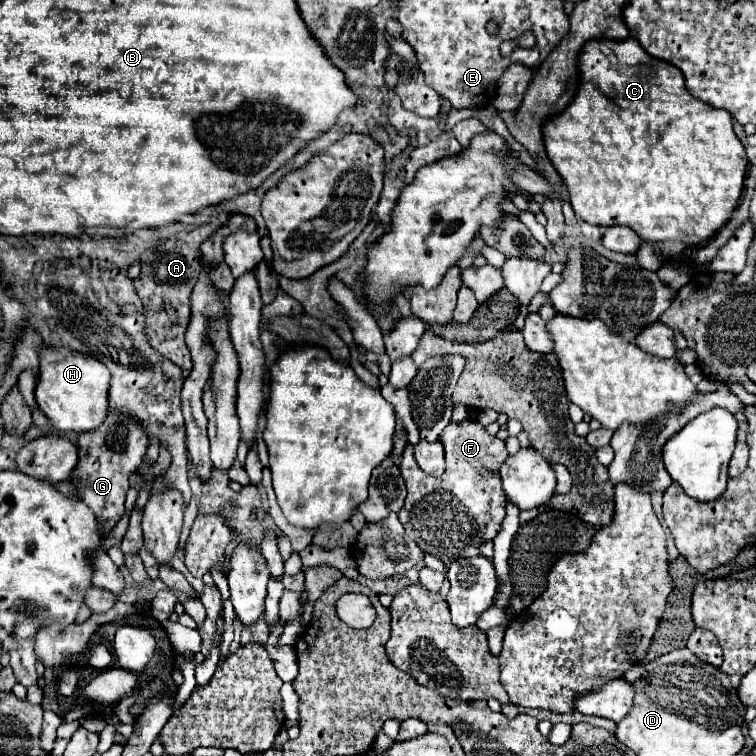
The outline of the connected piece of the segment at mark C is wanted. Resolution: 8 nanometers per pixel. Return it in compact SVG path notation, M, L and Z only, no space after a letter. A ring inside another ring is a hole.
M625 38L623 42L607 42L607 40L587 42L579 58L579 76L581 76L581 86L575 100L569 104L569 108L563 114L555 116L551 122L543 126L547 156L569 188L571 206L575 214L593 226L627 226L635 230L635 234L639 234L639 238L645 242L661 242L667 238L677 238L679 242L687 246L699 246L699 244L709 242L731 220L735 208L739 206L741 196L743 196L743 182L749 168L745 146L735 136L733 120L727 114L727 110L713 108L711 104L693 98L685 88L681 70L671 66L671 62L651 58L651 54L647 54L635 38Z

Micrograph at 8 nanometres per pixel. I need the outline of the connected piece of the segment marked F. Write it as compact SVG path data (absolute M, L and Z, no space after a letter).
M471 420L449 424L439 440L445 446L447 460L447 468L441 478L427 476L423 470L419 470L413 456L413 444L407 444L401 458L401 474L409 494L403 510L399 512L399 520L409 538L415 540L423 552L449 566L459 558L479 556L479 546L499 534L507 506L499 466L509 454L505 442L501 442L497 436L489 436L479 422Z

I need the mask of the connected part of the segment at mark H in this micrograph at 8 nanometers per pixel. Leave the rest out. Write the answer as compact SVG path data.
M43 348L39 352L39 384L35 388L35 398L39 410L49 418L55 430L61 432L91 432L97 430L109 412L109 386L111 372L103 362L83 352L73 352L67 348Z

